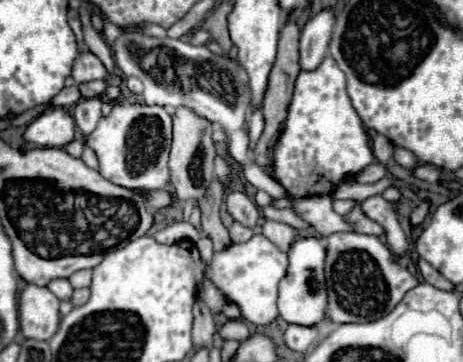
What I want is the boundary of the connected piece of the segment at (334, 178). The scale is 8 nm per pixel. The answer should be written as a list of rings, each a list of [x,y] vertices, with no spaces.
[[[326,55],[314,71],[298,73],[284,129],[272,149],[272,163],[264,167],[286,191],[286,197],[272,199],[272,207],[294,209],[294,205],[306,197],[330,195],[336,185],[358,175],[372,161],[374,155],[368,133],[346,93],[346,75],[336,61]]]

